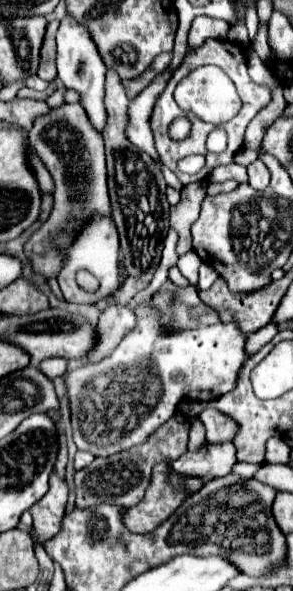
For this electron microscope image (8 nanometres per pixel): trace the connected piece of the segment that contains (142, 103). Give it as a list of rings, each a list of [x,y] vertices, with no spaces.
[[[163,71],[161,75],[155,77],[155,81],[135,101],[129,103],[127,137],[135,147],[149,153],[157,163],[159,163],[159,153],[153,145],[153,133],[151,133],[151,127],[149,127],[149,117],[151,117],[151,111],[153,111],[153,105],[155,105],[157,97],[165,89],[169,77],[171,75],[167,71]]]

